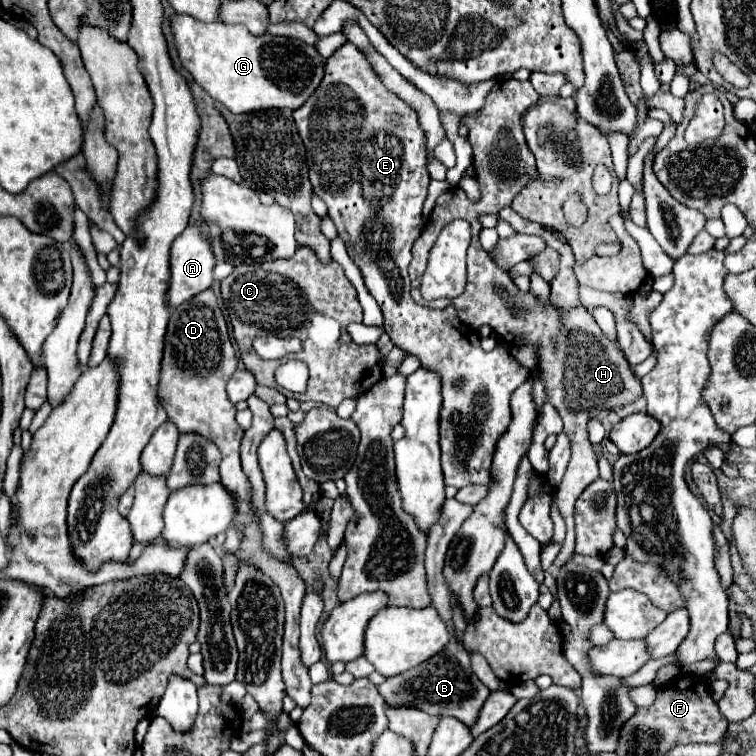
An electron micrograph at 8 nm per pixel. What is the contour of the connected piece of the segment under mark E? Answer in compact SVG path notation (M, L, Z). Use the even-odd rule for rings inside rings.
M346 43L342 45L340 49L331 55L330 59L326 61L326 75L320 83L320 87L314 91L314 95L300 107L294 111L294 121L296 121L296 127L298 127L298 133L300 137L304 139L304 147L306 147L306 163L308 163L308 169L310 169L310 183L314 187L314 193L328 205L328 215L330 219L334 221L342 221L344 227L346 227L346 233L348 237L344 239L346 241L346 249L348 249L348 255L356 261L356 265L360 267L362 271L362 277L364 277L364 283L370 291L370 295L378 301L382 313L384 313L384 331L390 335L392 343L402 347L408 355L418 355L422 365L424 367L430 367L434 371L440 373L440 379L442 379L442 395L444 395L444 403L442 403L442 413L440 413L440 449L442 449L442 471L444 471L444 483L446 485L452 485L456 489L462 489L466 485L486 485L488 479L490 479L490 459L492 459L492 453L494 453L494 447L496 447L496 441L498 437L506 431L508 423L510 423L510 407L508 407L508 401L510 401L510 395L512 391L524 383L528 377L530 377L530 369L524 367L508 349L504 349L502 345L498 345L492 353L486 353L480 345L480 337L476 331L472 331L468 325L464 325L458 315L456 315L456 309L454 307L446 307L446 309L430 309L430 307L422 307L418 305L412 297L410 297L410 277L408 277L408 265L410 265L410 247L414 243L414 239L422 233L422 227L424 227L424 219L422 219L422 205L424 205L424 199L426 199L426 189L428 189L428 183L430 183L430 177L428 177L428 171L426 171L426 137L422 133L422 127L418 125L418 113L414 113L414 109L410 109L410 105L404 107L404 101L398 99L398 107L396 107L396 95L390 93L384 85L382 85L382 79L378 77L378 73L374 73L372 65L366 61L366 55L352 43ZM384 113L400 113L402 115L402 123L398 127L390 127L386 121L384 121Z

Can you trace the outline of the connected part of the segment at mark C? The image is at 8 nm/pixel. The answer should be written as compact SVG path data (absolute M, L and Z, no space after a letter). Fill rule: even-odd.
M308 245L298 247L296 255L290 259L278 259L278 261L252 261L252 263L242 263L238 265L232 275L222 279L222 297L230 313L230 323L234 327L234 337L240 347L244 365L248 371L254 373L258 385L274 387L280 389L274 381L274 369L282 365L288 359L300 359L306 361L310 369L310 379L308 379L308 391L304 395L296 395L290 391L280 389L286 397L294 397L298 401L316 401L324 403L332 409L336 409L344 399L358 399L358 395L368 393L378 381L382 381L382 365L384 365L384 355L378 351L376 345L356 345L346 327L348 323L360 323L362 321L362 307L356 299L356 289L352 283L346 279L344 271L336 261L322 263L318 261L318 255L314 249L308 249ZM256 335L280 335L280 337L298 337L302 341L302 351L300 353L290 353L282 359L262 359L256 355L252 349L252 341Z

